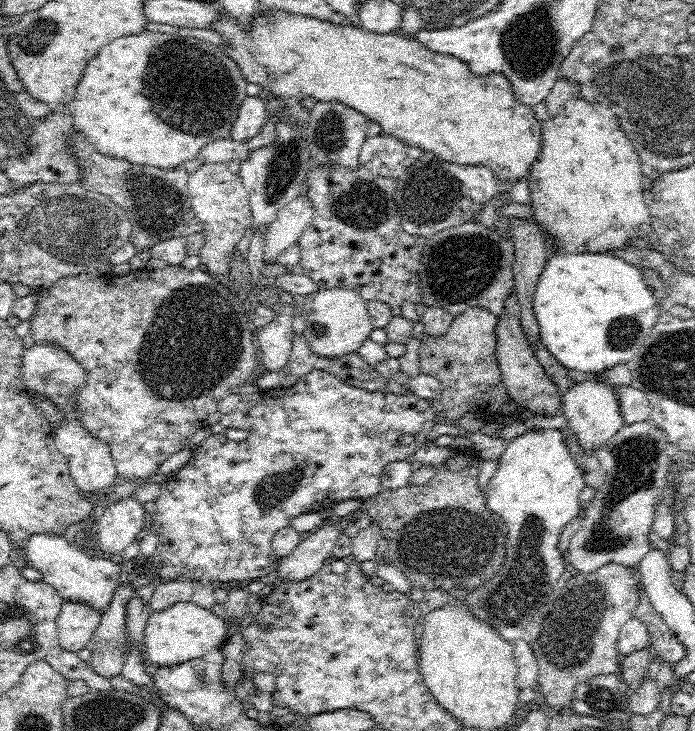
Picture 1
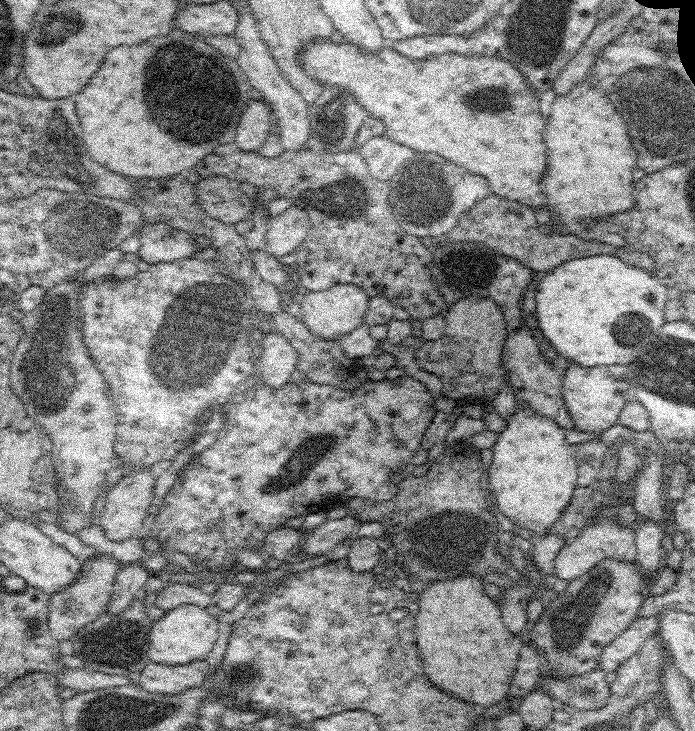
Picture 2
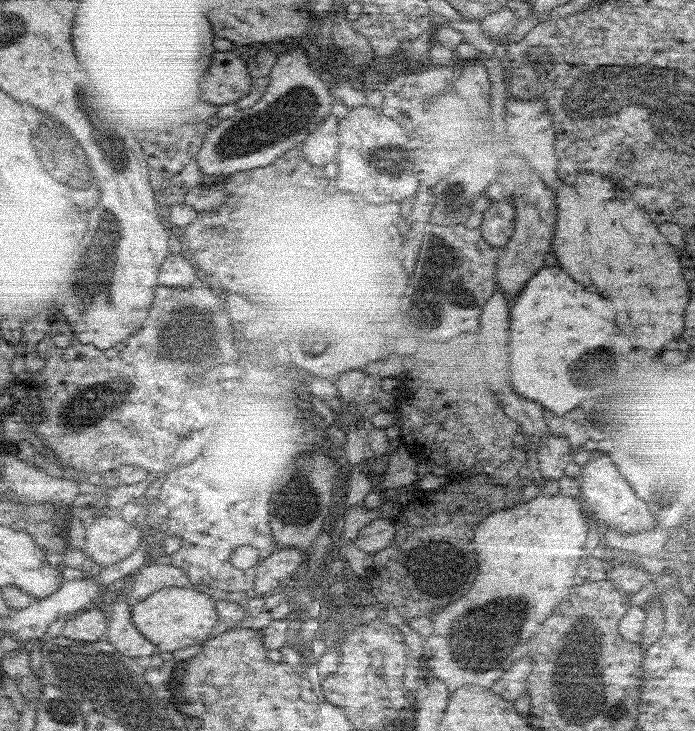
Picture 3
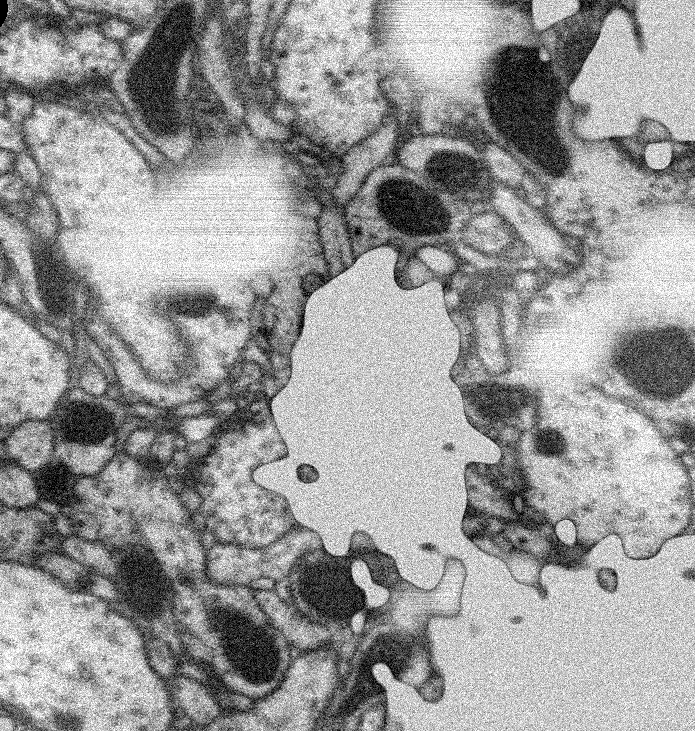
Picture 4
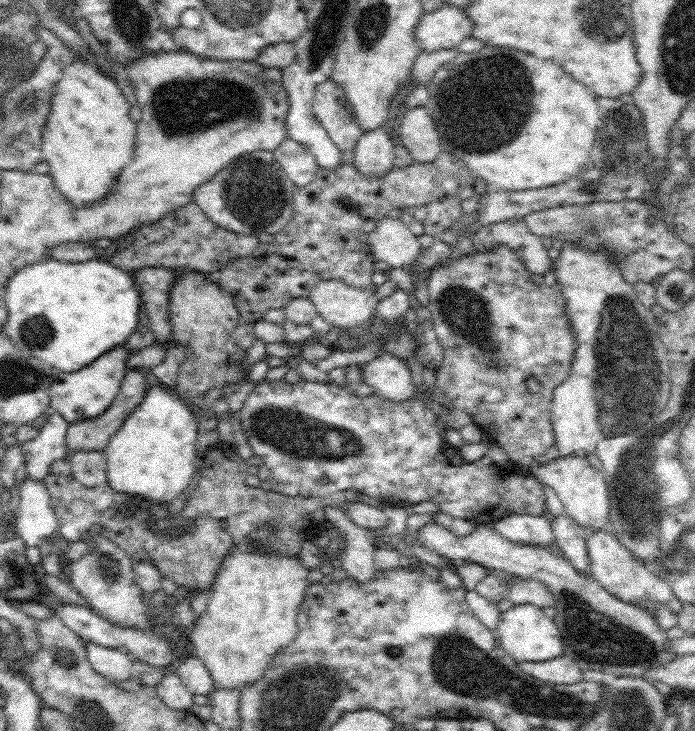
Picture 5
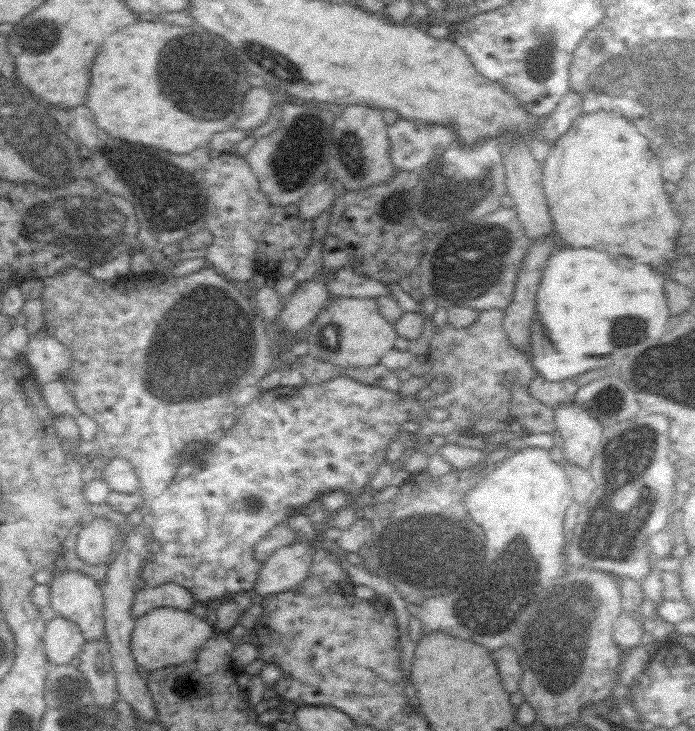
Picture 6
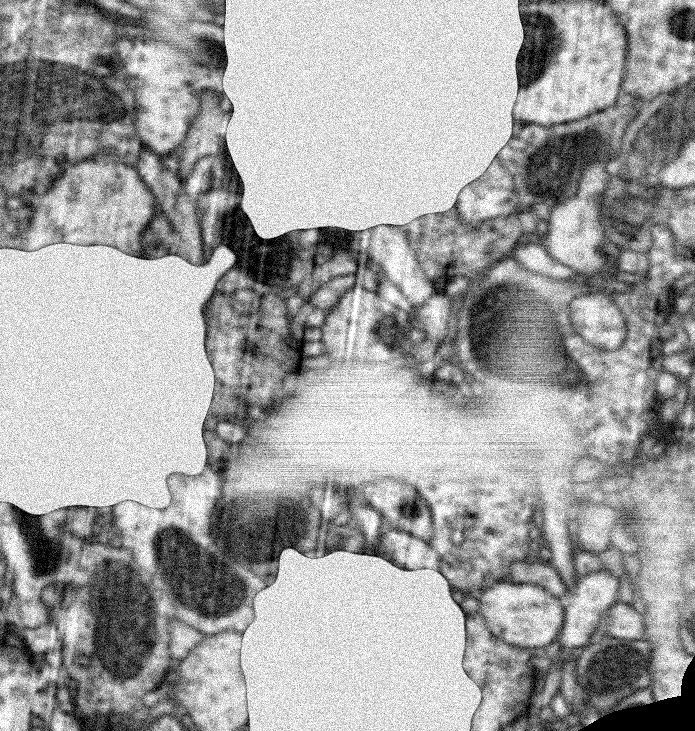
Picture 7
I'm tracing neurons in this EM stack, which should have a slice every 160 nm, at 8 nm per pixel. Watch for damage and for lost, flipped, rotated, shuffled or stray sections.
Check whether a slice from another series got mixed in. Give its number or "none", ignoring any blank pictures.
4

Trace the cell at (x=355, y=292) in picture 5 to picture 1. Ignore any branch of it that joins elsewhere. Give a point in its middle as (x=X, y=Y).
(x=336, y=320)

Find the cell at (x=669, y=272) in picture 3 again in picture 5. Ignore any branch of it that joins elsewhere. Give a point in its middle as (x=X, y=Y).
(x=89, y=140)

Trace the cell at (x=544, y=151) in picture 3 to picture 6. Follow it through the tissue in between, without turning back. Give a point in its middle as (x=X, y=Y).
(x=527, y=45)

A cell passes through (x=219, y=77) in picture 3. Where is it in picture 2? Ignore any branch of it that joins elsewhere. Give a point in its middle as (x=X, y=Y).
(x=253, y=128)

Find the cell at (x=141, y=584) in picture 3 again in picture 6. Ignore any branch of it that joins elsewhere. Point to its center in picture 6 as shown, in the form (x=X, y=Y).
(x=176, y=596)

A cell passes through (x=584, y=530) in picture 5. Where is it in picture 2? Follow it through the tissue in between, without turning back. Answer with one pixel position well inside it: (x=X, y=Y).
(x=130, y=579)

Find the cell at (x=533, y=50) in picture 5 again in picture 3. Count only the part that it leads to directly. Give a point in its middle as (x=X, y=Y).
(x=105, y=287)

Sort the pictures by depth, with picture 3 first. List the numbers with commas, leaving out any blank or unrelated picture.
3, 7, 6, 1, 2, 5

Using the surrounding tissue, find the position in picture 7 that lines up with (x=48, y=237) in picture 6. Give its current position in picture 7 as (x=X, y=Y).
(x=666, y=220)

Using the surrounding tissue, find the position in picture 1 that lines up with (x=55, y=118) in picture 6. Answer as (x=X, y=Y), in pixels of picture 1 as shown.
(x=41, y=122)

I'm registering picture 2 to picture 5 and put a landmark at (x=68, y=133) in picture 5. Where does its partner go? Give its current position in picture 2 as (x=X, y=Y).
(x=607, y=129)

